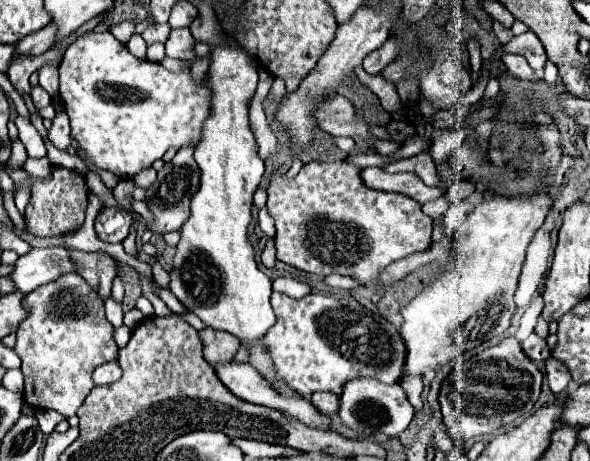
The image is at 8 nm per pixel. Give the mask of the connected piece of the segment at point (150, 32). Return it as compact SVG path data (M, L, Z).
M149 24L141 36L147 44L155 44L155 42L165 42L165 38L169 36L169 24Z

